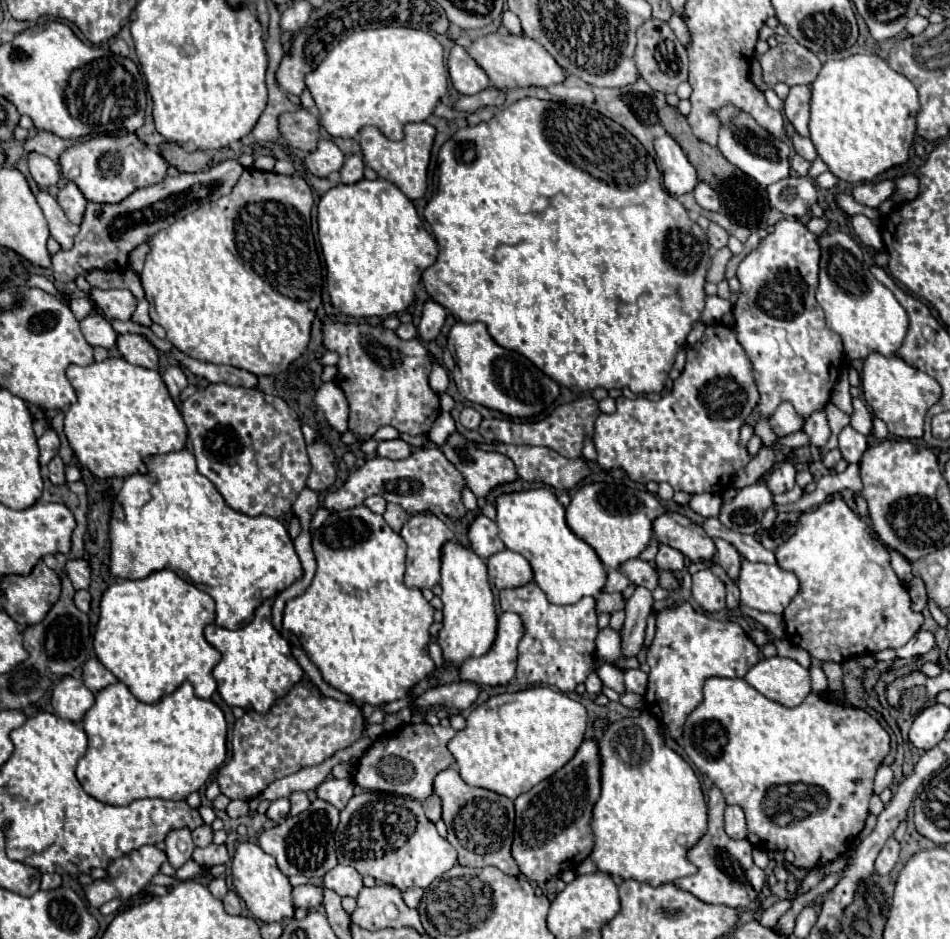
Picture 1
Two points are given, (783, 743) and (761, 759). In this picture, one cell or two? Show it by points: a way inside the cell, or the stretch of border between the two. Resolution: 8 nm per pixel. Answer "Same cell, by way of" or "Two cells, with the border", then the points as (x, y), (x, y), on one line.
Same cell, by way of (772, 753)

